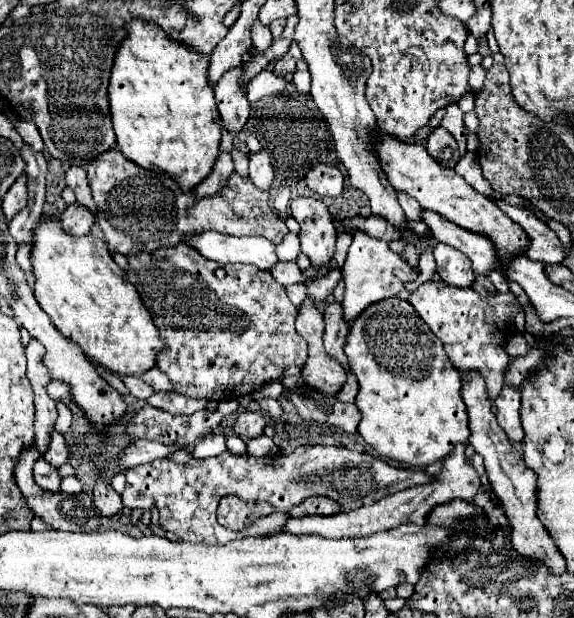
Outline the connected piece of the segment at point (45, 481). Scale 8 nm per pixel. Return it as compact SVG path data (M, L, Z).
M39 458L33 466L33 477L35 482L47 490L47 492L61 492L61 476L57 474L57 470L45 462L43 458Z

